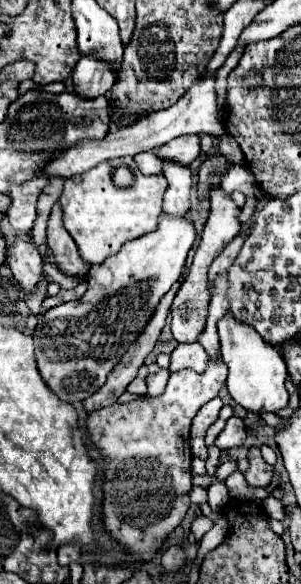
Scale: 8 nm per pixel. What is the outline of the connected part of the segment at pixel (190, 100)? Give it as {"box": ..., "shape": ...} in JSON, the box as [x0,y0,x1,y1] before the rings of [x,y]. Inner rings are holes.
{"box":[45,71,225,179],"shape":[[[217,71],[199,77],[189,91],[179,97],[179,101],[167,109],[155,111],[151,113],[147,119],[133,123],[131,127],[119,129],[119,131],[109,131],[105,139],[93,141],[93,143],[81,143],[81,147],[73,147],[73,151],[67,151],[65,155],[61,155],[61,159],[55,159],[53,163],[49,163],[49,167],[45,167],[45,173],[51,175],[59,175],[63,179],[69,179],[69,175],[77,175],[89,167],[99,165],[105,159],[115,159],[115,157],[125,157],[125,155],[137,155],[141,151],[151,151],[153,147],[161,147],[165,143],[169,143],[171,139],[179,137],[179,135],[189,135],[189,133],[207,133],[207,135],[215,135],[219,137],[225,127],[219,119],[219,109],[217,109],[217,93],[215,93],[215,81],[217,81]]]}

